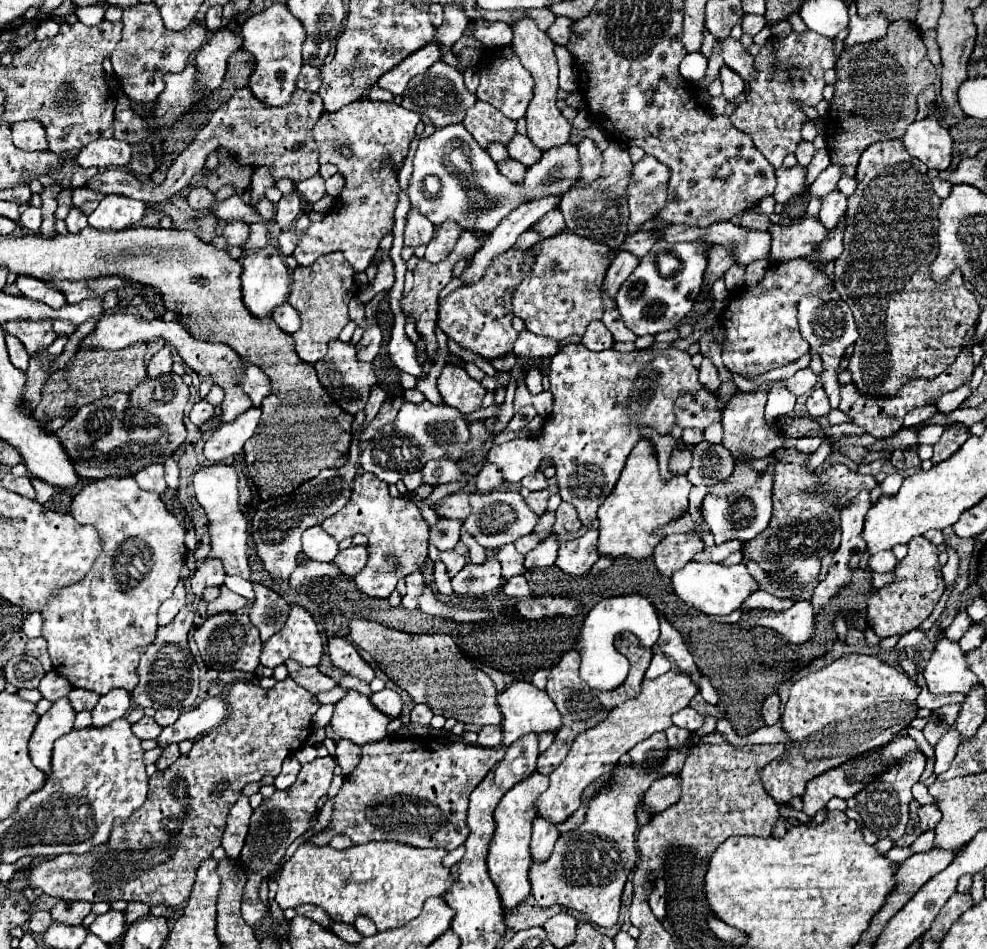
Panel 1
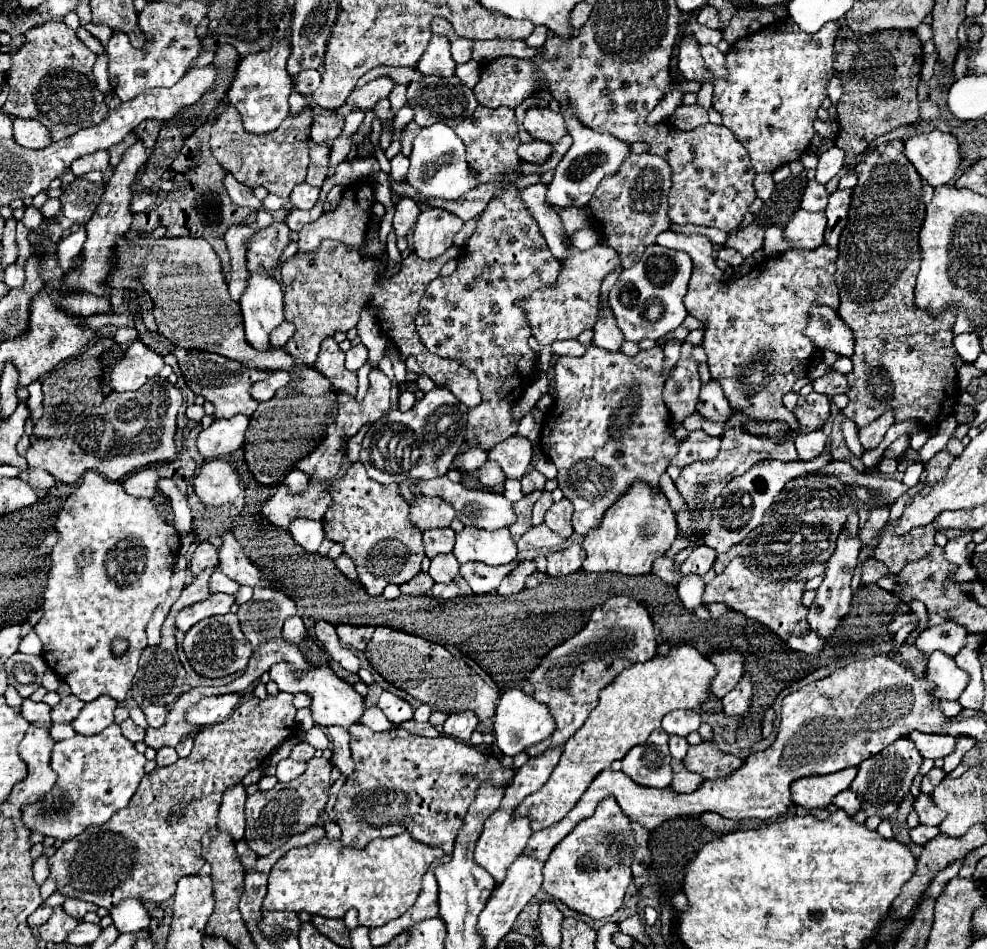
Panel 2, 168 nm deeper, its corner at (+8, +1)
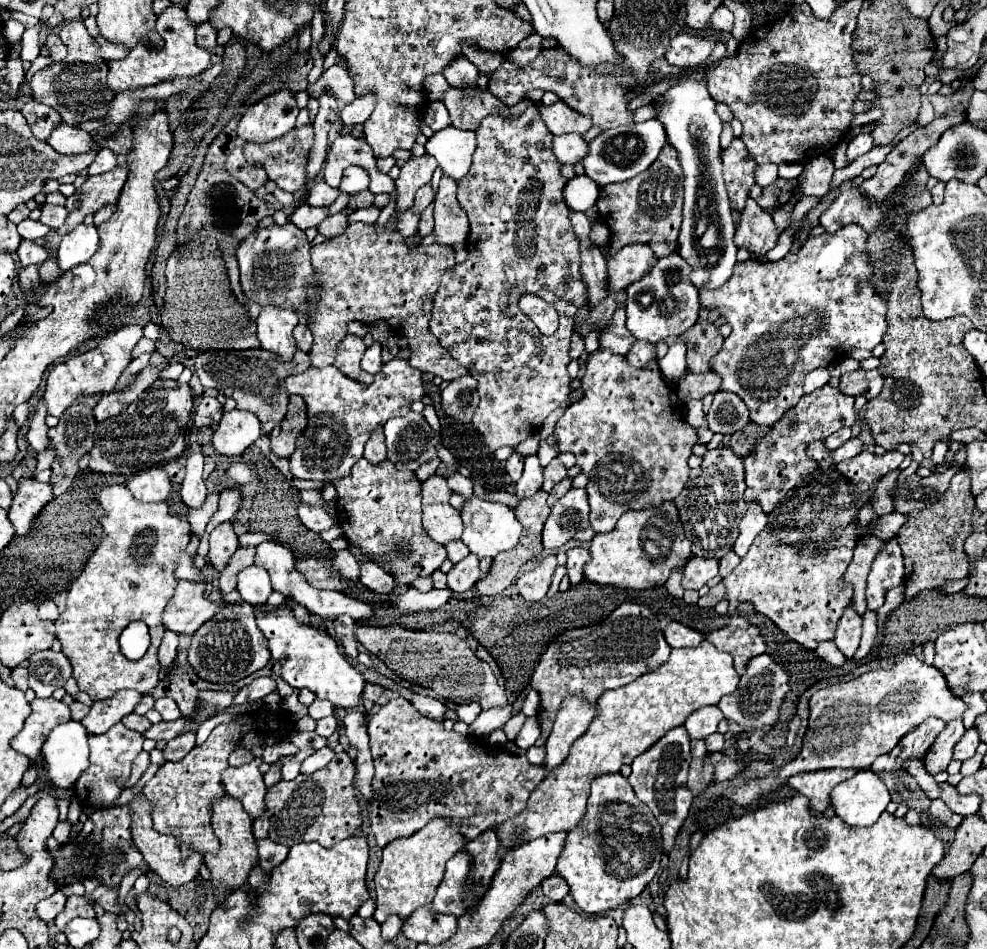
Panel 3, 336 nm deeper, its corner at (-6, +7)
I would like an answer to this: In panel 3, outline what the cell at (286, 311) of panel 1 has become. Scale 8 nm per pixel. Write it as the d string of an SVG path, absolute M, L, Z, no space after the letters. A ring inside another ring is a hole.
M299 324L293 332L295 340L297 340L297 348L303 350L303 352L309 352L311 350L311 344L313 344L313 336L311 336L311 330L305 326L305 324Z

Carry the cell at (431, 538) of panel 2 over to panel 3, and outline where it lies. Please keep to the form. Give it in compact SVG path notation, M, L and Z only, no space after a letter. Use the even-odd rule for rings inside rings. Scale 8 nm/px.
M455 540L455 542L449 542L449 544L445 544L445 548L447 548L447 554L449 554L449 560L453 562L453 564L457 564L457 562L461 562L467 554L469 554L469 548L461 542L461 540Z

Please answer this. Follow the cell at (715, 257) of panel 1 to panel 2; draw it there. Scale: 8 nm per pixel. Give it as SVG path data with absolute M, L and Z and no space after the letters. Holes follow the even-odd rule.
M749 224L749 226L741 228L739 232L729 234L729 238L727 238L727 242L723 246L731 248L731 250L739 250L739 254L743 258L747 258L747 256L751 256L755 250L759 250L763 246L763 234L765 234L763 226Z

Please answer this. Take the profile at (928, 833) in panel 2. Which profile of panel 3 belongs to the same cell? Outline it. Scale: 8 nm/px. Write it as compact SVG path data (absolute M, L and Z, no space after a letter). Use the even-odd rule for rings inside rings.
M933 800L933 802L931 802L929 812L931 812L931 816L933 816L935 820L947 824L949 828L957 828L957 826L961 824L961 820L963 820L961 814L951 812L951 810L947 808L947 804L945 804L945 802L939 802L939 800Z

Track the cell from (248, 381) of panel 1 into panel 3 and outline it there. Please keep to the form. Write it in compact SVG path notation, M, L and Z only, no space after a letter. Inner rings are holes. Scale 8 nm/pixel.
M395 358L375 374L373 384L359 384L339 374L335 366L305 370L303 374L285 380L289 394L299 394L307 404L307 426L297 438L297 448L289 458L291 474L301 480L333 482L351 474L353 464L363 456L365 442L375 428L393 416L405 416L415 400L425 396L421 372L409 366L407 360Z

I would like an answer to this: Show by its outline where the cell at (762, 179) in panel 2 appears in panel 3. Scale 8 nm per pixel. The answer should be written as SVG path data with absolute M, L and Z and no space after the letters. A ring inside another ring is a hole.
M763 164L755 168L755 184L759 184L761 188L771 186L777 180L777 166L775 164Z

